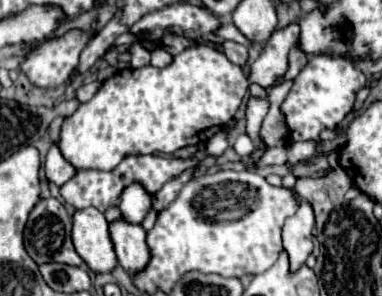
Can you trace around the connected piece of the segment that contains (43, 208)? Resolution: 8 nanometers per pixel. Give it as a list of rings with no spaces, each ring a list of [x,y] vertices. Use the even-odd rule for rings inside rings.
[[[50,197],[50,199],[40,199],[36,203],[36,207],[30,211],[30,217],[28,217],[28,223],[26,223],[26,229],[24,229],[24,245],[26,245],[26,251],[28,255],[40,265],[40,263],[50,263],[50,261],[56,261],[56,263],[66,263],[66,265],[76,265],[80,267],[84,261],[82,257],[76,253],[74,245],[72,245],[72,237],[70,237],[70,229],[72,229],[72,221],[70,221],[70,215],[66,213],[64,205]]]

